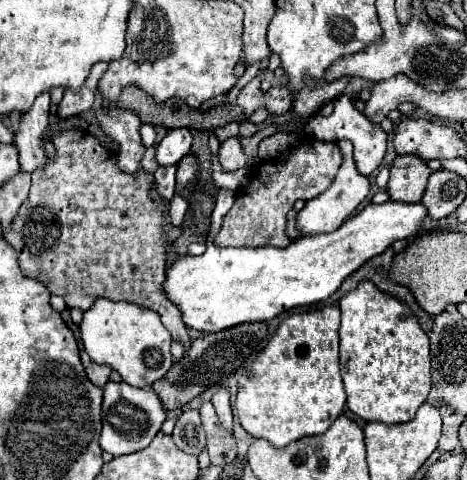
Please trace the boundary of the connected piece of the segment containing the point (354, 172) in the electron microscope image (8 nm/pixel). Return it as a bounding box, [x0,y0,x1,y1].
[297,140,369,236]

